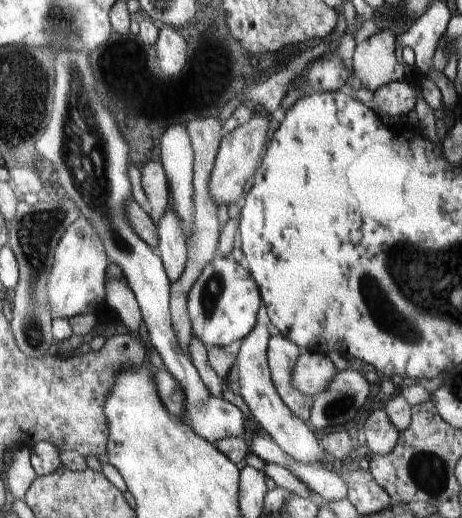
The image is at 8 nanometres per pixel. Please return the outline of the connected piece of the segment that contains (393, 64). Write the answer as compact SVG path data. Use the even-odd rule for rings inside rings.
M387 27L360 46L357 45L352 60L355 77L365 89L373 93L386 84L406 78L404 66L396 60L397 36Z

